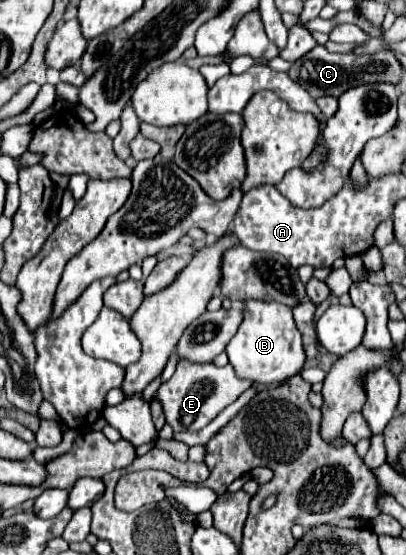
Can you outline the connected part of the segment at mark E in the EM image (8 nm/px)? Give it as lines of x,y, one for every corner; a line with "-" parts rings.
181,361
177,363
173,377
159,387
157,397
163,403
167,423
173,427
173,431
199,431
205,425
209,425
227,405
231,405
251,385
251,381
243,381
235,375
233,365
215,367
213,363

